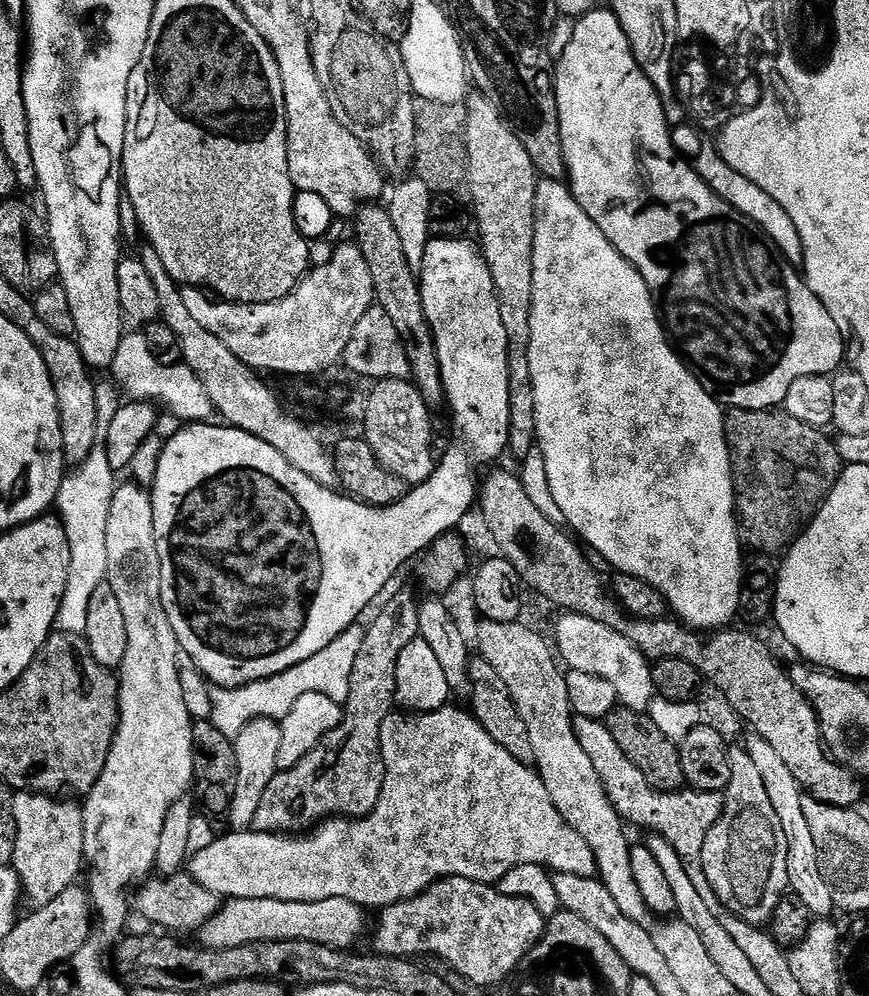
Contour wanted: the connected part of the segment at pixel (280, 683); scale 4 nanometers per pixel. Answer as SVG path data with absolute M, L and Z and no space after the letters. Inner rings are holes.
M363 623L351 624L343 634L334 638L334 642L330 642L330 646L326 646L326 650L318 650L314 658L306 658L306 662L298 662L298 666L282 670L282 674L274 674L265 680L237 688L210 687L213 726L222 730L222 734L234 738L251 720L266 718L279 722L286 714L290 714L294 702L298 702L302 694L326 694L326 698L343 706L350 694L350 674L354 674L354 661L358 659L358 650L362 650L364 630Z

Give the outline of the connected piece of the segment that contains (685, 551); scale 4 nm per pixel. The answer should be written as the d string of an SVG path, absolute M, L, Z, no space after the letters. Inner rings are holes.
M541 179L536 185L536 229L534 230L533 254L534 290L532 294L532 309L530 310L530 378L534 386L536 443L540 449L542 458L546 458L546 479L550 481L550 493L554 496L555 501L558 502L558 507L562 510L562 514L565 515L567 527L591 551L602 554L602 558L606 558L609 569L615 570L617 568L615 570L617 573L625 576L633 576L634 578L642 578L642 582L650 582L650 586L654 586L654 590L658 590L658 594L662 594L662 598L668 603L671 615L679 620L685 628L695 630L701 634L711 634L717 630L727 629L731 625L728 623L734 618L737 619L740 611L740 584L744 581L744 562L746 556L744 552L740 553L742 541L740 538L740 529L736 527L736 491L734 490L734 482L732 481L730 450L726 442L726 434L724 433L725 409L706 391L702 386L702 382L698 382L698 378L694 378L694 374L682 359L679 351L670 343L669 333L662 323L662 317L656 307L656 301L652 299L652 295L642 278L642 274L638 274L638 270L634 270L632 263L626 258L622 258L622 254L618 254L618 250L614 250L614 246L606 238L606 234L602 234L602 230L598 230L598 226L594 226L594 222L586 214L586 210L582 210L582 206L578 206L578 202L572 196L571 187L567 183L558 180Z

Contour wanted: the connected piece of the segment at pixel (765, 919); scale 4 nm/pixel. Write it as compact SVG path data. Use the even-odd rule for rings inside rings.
M729 747L730 782L724 789L724 809L714 822L710 834L706 834L706 842L702 846L700 865L714 886L714 894L733 914L742 918L742 922L764 926L771 921L778 902L789 891L788 867L786 866L786 834L782 834L782 822L778 822L778 814L766 794L766 785L762 782L762 774L754 767L754 758L743 747Z

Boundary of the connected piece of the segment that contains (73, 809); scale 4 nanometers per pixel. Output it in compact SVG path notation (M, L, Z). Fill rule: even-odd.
M16 792L12 798L14 810L14 822L16 823L16 837L14 838L14 850L12 851L12 863L10 867L16 871L20 879L20 887L23 895L33 900L33 905L39 906L58 898L62 890L73 887L76 880L81 879L85 871L84 862L84 809L79 803L71 804L71 799L57 798L54 796L37 796L34 792Z

